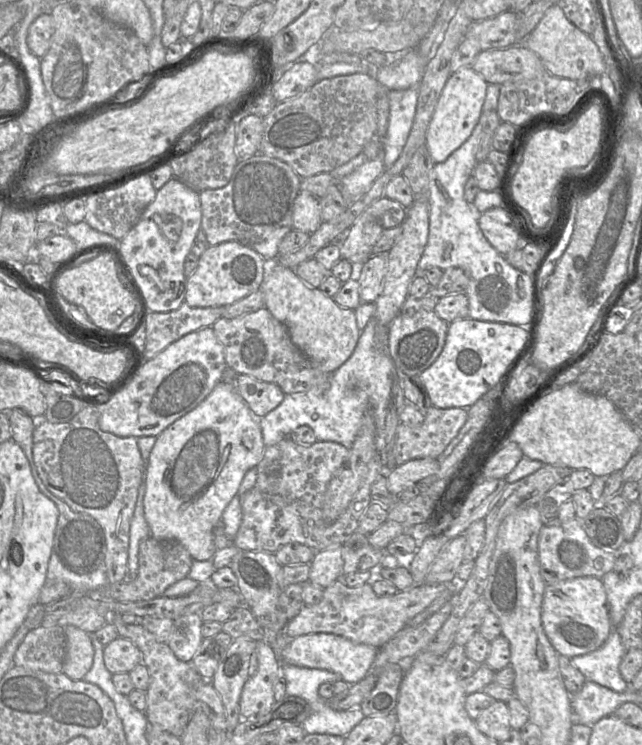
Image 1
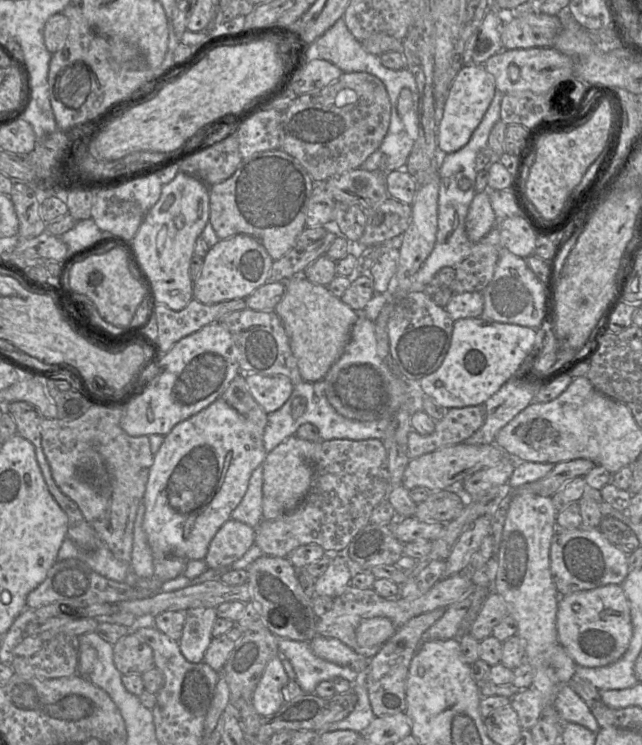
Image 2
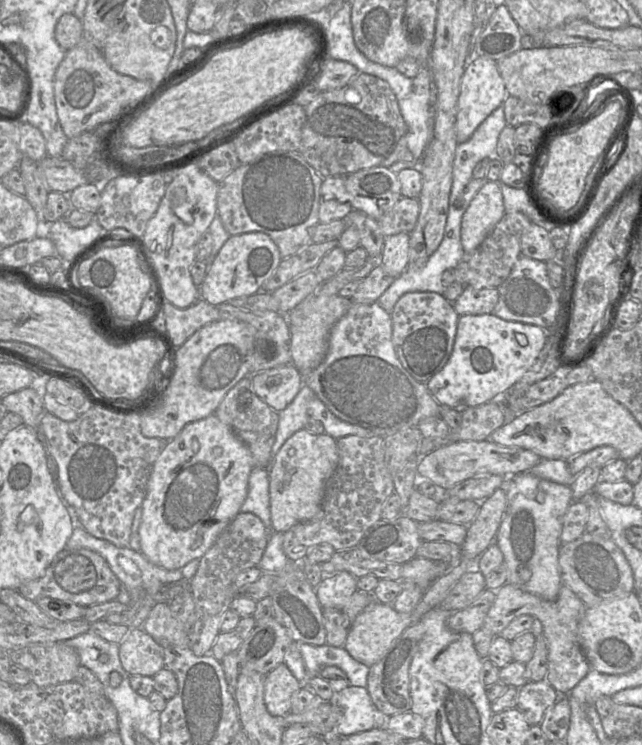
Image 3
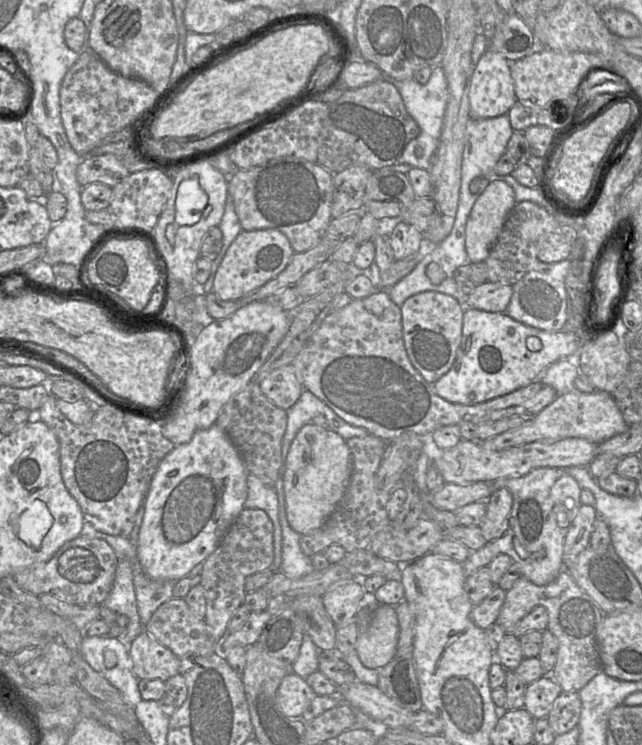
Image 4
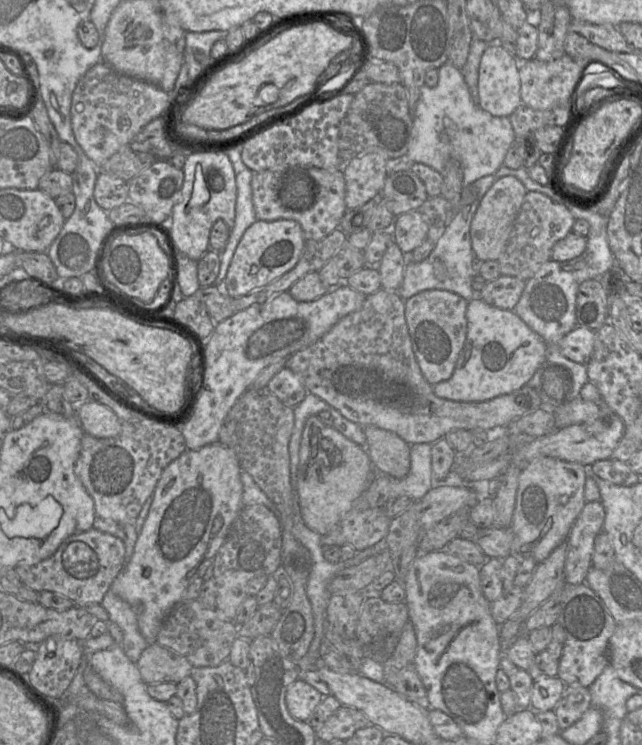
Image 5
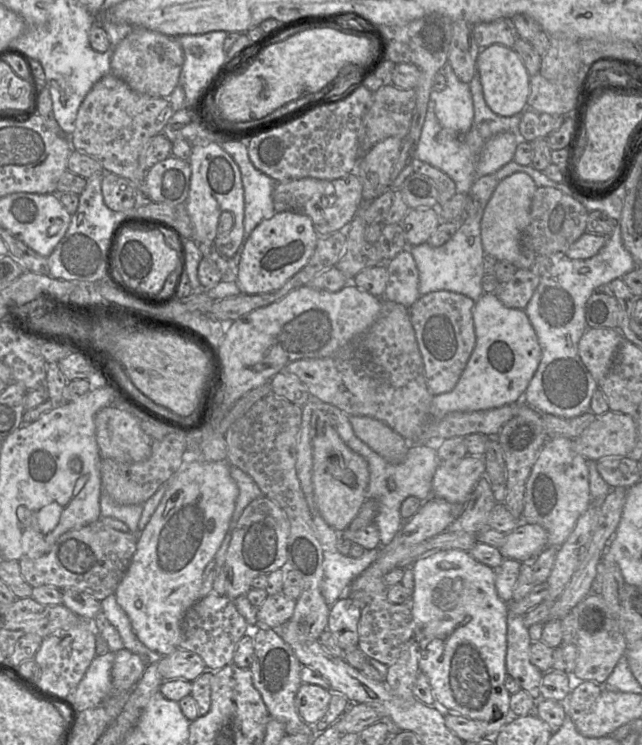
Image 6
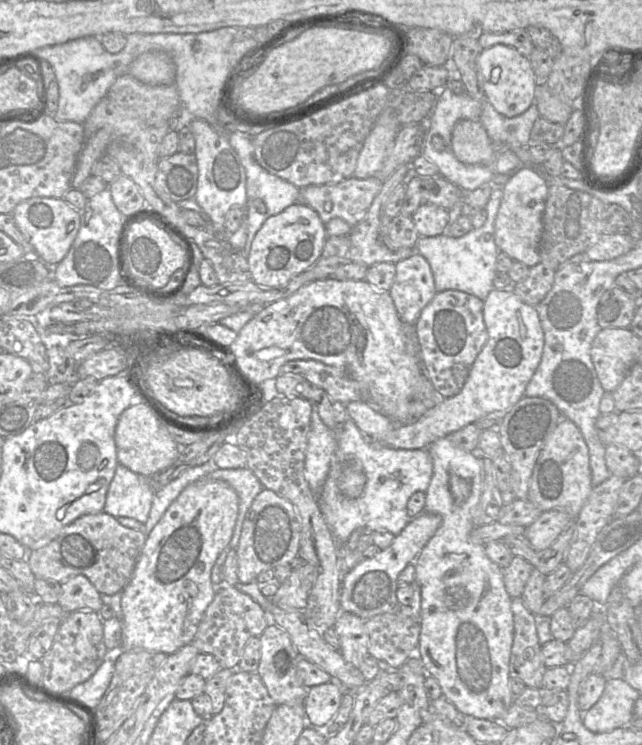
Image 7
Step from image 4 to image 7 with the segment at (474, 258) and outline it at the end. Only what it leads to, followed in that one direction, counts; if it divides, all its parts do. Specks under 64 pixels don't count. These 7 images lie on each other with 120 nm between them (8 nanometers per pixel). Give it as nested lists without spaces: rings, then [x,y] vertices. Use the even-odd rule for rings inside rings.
[[[522,168],[512,175],[503,187],[503,197],[494,225],[494,239],[500,250],[514,261],[532,267],[541,262],[539,243],[542,235],[542,216],[549,185],[536,171]]]

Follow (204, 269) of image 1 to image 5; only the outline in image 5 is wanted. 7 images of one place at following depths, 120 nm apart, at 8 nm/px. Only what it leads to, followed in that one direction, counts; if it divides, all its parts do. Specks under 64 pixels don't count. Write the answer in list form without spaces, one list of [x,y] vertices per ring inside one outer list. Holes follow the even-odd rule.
[[[257,220],[247,228],[236,247],[223,281],[223,292],[229,298],[244,296],[280,278],[295,267],[305,245],[306,239],[298,222]]]

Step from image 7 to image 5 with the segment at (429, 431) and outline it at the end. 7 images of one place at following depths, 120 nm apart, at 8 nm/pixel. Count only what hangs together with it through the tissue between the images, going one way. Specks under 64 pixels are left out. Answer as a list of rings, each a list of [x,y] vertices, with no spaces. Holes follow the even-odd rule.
[[[472,299],[466,310],[467,334],[451,377],[433,385],[436,396],[453,401],[481,402],[525,386],[547,357],[547,344],[513,310]]]

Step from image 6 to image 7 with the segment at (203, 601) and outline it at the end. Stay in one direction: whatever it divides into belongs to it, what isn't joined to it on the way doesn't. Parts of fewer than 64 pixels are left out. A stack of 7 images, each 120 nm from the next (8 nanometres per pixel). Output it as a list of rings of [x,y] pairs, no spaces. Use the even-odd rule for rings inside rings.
[[[220,586],[216,589],[214,599],[207,607],[191,643],[200,653],[213,655],[221,668],[238,669],[246,643],[252,637],[259,637],[270,622],[272,621],[266,611],[249,595],[234,586]]]

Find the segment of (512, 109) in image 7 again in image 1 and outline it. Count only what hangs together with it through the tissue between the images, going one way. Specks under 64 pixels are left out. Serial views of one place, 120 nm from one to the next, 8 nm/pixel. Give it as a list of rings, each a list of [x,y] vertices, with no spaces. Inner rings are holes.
[[[463,66],[449,76],[430,120],[425,145],[435,164],[444,162],[471,135],[478,124],[488,83],[471,66]]]

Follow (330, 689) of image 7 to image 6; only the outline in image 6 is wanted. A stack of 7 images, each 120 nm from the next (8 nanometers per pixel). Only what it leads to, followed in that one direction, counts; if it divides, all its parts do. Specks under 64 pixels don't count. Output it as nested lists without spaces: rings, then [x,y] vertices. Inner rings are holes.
[[[302,683],[295,698],[300,718],[313,727],[327,712],[331,697],[331,692],[320,686]]]

